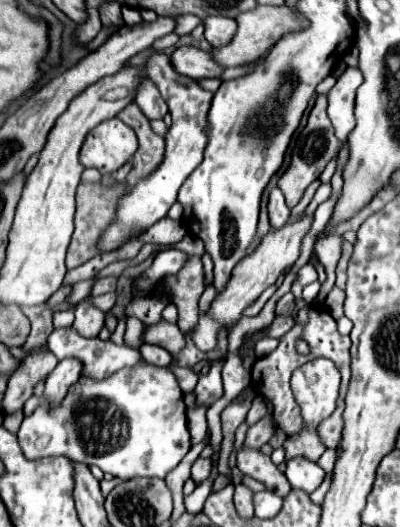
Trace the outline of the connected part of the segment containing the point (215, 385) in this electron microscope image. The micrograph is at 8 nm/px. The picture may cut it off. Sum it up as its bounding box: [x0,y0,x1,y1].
[196,365,224,407]

